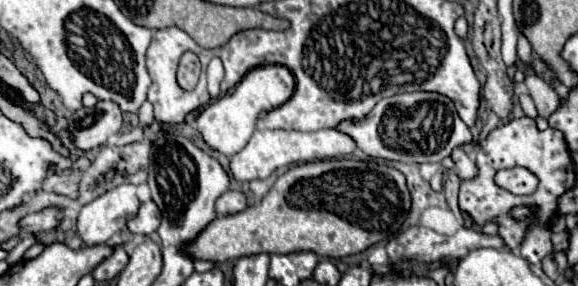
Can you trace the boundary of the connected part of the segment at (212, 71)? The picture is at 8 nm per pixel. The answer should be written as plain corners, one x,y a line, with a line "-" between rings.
213,58
209,68
207,68
207,80
209,80
209,94
211,98
215,100
219,96
219,84
221,84
221,78
223,78
223,66
221,66
221,60

